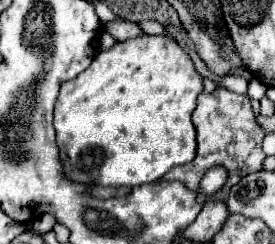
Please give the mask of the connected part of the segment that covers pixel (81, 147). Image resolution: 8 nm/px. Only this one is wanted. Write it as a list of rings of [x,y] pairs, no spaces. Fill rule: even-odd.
[[[142,34],[124,42],[116,42],[112,48],[102,50],[96,54],[96,58],[92,60],[92,64],[80,72],[74,80],[64,82],[56,100],[56,108],[54,108],[54,128],[56,128],[56,138],[60,144],[60,150],[68,160],[64,160],[64,170],[66,176],[74,182],[88,182],[88,184],[96,184],[98,178],[102,178],[102,186],[140,186],[140,184],[152,184],[158,182],[170,168],[178,166],[178,164],[188,164],[194,160],[196,156],[196,130],[192,124],[192,112],[196,108],[196,98],[202,94],[204,86],[202,86],[202,76],[198,74],[190,54],[176,44],[172,38],[168,36],[150,36],[150,34]]]

